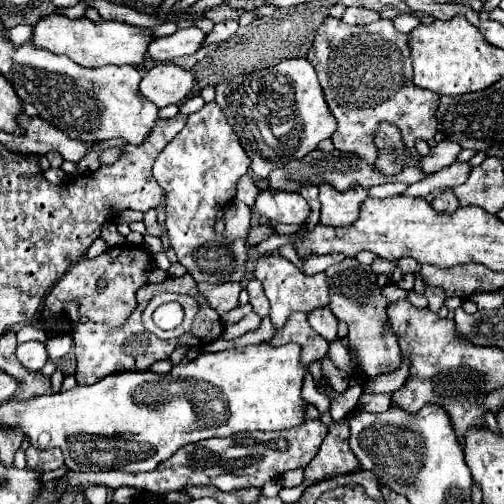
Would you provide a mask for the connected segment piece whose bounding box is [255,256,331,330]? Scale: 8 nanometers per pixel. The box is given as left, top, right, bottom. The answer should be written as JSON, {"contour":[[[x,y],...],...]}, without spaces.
{"contour":[[[261,256],[257,260],[257,266],[255,266],[255,278],[263,284],[265,288],[265,296],[269,298],[271,302],[271,322],[273,326],[279,330],[283,328],[283,324],[287,322],[287,318],[293,314],[293,312],[313,312],[317,308],[325,308],[329,306],[331,298],[329,298],[329,286],[327,286],[327,280],[325,280],[325,274],[319,272],[315,276],[307,276],[303,272],[299,272],[297,266],[293,266],[287,258],[279,256]]]}

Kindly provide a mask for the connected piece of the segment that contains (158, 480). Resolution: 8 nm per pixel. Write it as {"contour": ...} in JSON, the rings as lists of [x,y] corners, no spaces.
{"contour":[[[307,420],[299,428],[289,428],[283,432],[249,432],[233,434],[229,438],[207,438],[193,444],[185,444],[171,458],[163,460],[153,472],[143,472],[127,476],[125,472],[78,472],[67,470],[61,478],[62,485],[55,488],[57,496],[79,485],[103,485],[112,489],[133,486],[137,490],[147,490],[153,494],[169,494],[183,490],[185,486],[217,486],[221,492],[233,492],[241,488],[257,486],[261,488],[267,480],[279,478],[287,470],[307,466],[317,454],[323,438],[327,436],[327,426],[319,420]]]}

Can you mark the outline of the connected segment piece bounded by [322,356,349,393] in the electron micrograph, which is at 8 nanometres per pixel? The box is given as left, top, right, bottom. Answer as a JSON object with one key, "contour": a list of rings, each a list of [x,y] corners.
{"contour":[[[327,356],[322,359],[322,373],[335,392],[344,393],[348,389],[349,376],[336,368]]]}

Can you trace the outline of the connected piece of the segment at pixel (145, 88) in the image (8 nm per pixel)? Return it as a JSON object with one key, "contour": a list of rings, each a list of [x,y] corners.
{"contour":[[[163,62],[143,76],[139,90],[147,100],[165,108],[169,104],[181,104],[191,94],[193,84],[195,78],[191,72],[171,62]]]}

